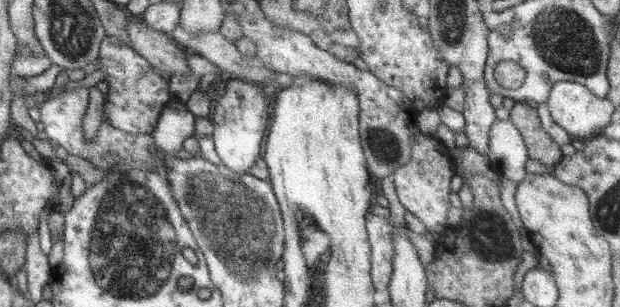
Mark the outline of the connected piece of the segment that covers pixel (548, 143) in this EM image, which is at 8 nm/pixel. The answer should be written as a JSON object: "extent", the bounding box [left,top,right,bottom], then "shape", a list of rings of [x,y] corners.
{"extent":[510,102,562,168],"shape":[[[516,102],[510,110],[511,123],[523,135],[527,145],[528,155],[541,164],[555,168],[562,160],[562,150],[542,128],[536,108],[526,102]]]}

